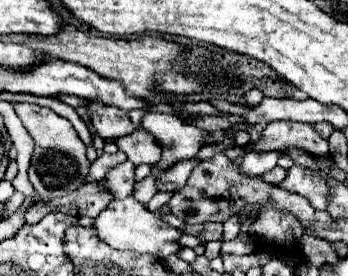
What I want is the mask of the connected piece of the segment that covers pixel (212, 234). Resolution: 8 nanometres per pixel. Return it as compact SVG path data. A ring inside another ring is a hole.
M206 222L204 232L200 234L202 240L222 240L222 224L218 222Z

